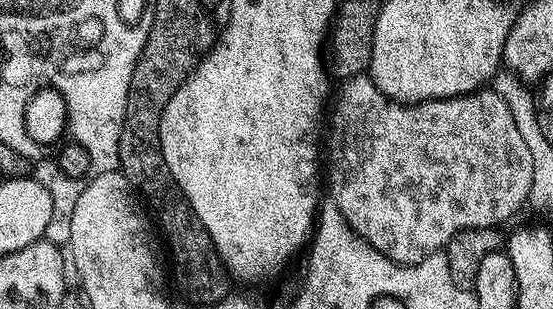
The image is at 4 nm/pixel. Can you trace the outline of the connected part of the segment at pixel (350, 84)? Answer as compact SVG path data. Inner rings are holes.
M367 73L355 74L352 78L343 79L340 95L336 98L336 107L331 107L332 131L326 134L326 178L332 189L335 209L342 212L348 221L348 227L365 242L372 245L382 256L386 256L399 266L416 266L423 258L443 251L452 237L460 230L477 230L478 228L499 227L499 222L512 218L520 209L525 209L530 192L530 180L534 163L530 160L530 152L526 148L522 136L518 132L518 124L514 124L514 116L502 100L502 96L492 88L481 88L474 94L458 94L446 98L437 98L431 102L417 102L409 104L396 102L386 97L374 84L374 80Z

